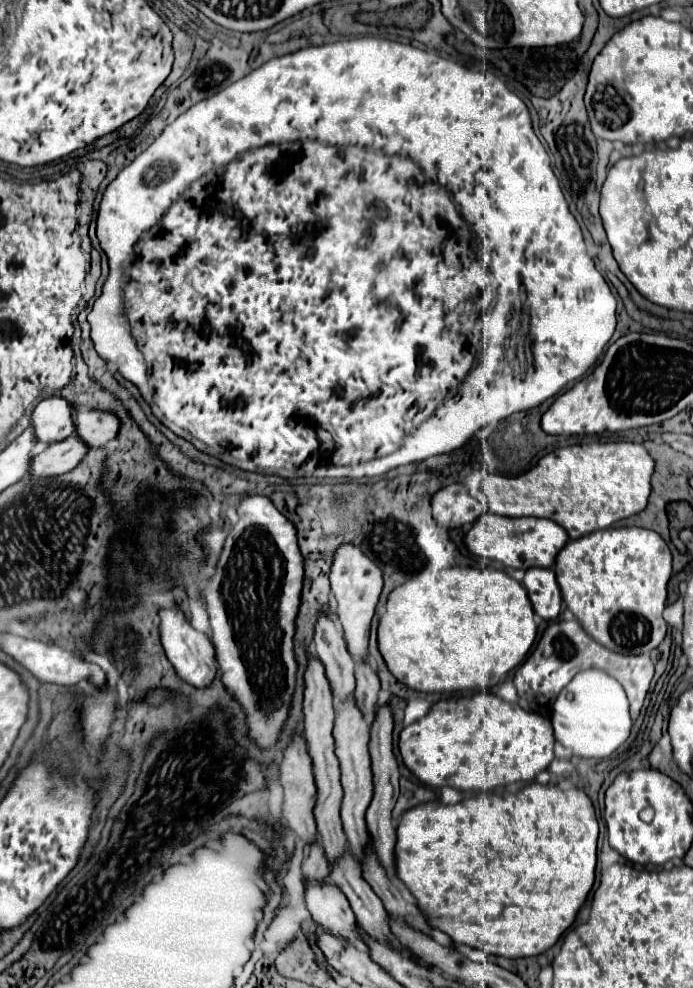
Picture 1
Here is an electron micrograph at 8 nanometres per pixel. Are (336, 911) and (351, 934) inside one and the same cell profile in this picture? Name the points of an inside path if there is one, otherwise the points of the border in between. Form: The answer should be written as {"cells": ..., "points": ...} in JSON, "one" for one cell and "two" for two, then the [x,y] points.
{"cells":"one","points":[[341,924]]}

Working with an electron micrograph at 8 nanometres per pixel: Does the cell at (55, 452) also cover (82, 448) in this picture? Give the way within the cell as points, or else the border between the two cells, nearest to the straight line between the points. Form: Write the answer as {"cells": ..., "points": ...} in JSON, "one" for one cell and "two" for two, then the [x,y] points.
{"cells":"one","points":[[62,460]]}

